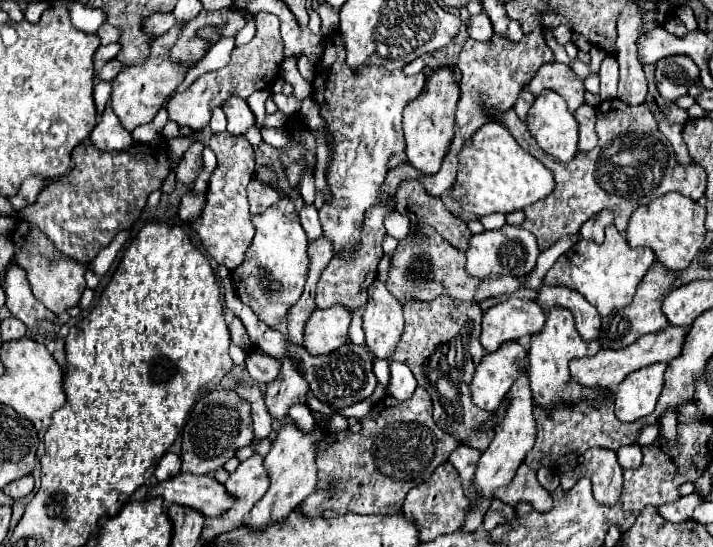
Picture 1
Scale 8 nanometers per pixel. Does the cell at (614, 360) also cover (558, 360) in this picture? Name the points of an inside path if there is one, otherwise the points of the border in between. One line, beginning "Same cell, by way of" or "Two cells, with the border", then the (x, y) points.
Two cells, with the border (601, 348), (595, 355), (574, 357), (569, 364), (569, 372), (573, 382), (587, 388), (607, 389), (609, 392)

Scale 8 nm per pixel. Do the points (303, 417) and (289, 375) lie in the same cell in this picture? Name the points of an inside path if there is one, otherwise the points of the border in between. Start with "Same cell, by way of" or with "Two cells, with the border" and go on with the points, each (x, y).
Two cells, with the border (287, 415), (289, 408), (293, 404), (307, 404)

